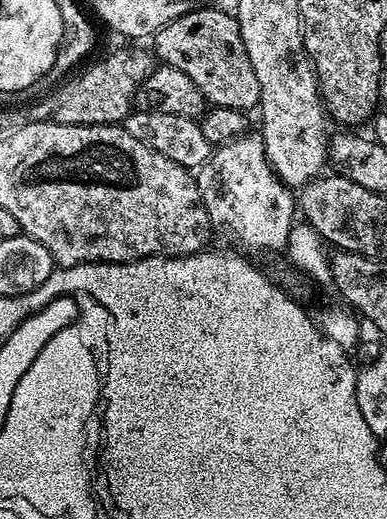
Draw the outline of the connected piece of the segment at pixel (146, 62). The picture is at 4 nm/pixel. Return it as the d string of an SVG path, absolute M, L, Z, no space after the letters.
M135 45L132 51L115 51L93 64L83 73L64 80L59 89L59 108L54 122L65 125L92 127L94 124L117 125L130 114L134 104L135 91L149 75L154 66L152 54Z

